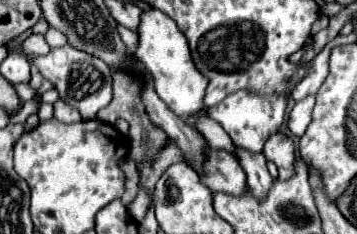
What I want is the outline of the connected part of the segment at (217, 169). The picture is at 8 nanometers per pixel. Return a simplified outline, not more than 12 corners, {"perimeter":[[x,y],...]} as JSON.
{"perimeter":[[209,150],[201,182],[213,192],[241,196],[247,176],[225,150]]}

